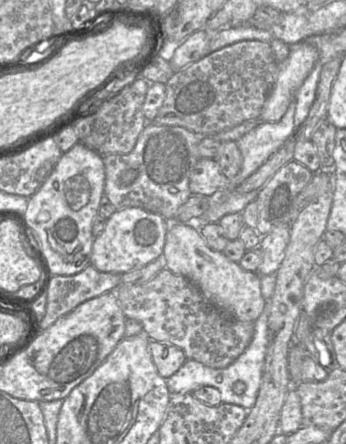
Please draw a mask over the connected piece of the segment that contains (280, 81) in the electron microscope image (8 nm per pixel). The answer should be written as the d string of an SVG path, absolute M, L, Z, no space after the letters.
M309 41L290 45L288 57L278 63L276 79L262 107L263 122L278 122L286 113L291 100L319 61L317 47Z

